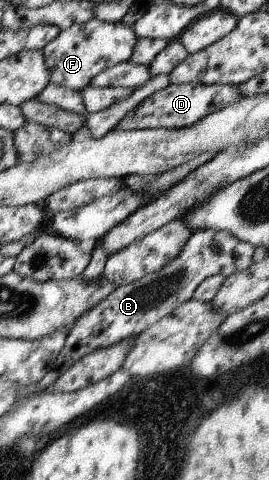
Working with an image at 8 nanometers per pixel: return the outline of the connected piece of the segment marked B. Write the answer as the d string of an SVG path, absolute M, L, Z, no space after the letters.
M197 229L192 231L179 255L171 259L155 273L147 273L141 279L127 285L116 286L105 299L93 305L89 311L77 316L64 339L63 347L54 361L54 369L59 374L67 371L75 361L93 349L109 347L121 339L139 335L147 326L153 325L161 317L169 315L178 305L192 298L195 287L212 275L230 276L232 273L245 271L251 265L253 246L237 239L227 231L215 229Z

